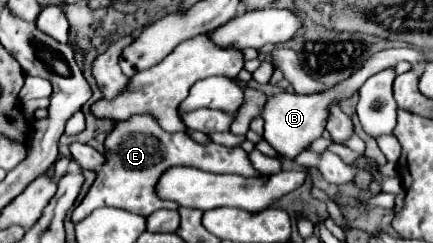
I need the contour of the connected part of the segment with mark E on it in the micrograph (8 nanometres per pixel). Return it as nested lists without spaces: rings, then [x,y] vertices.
[[[132,116],[124,122],[116,122],[114,130],[106,138],[106,162],[96,174],[92,188],[80,206],[72,212],[72,222],[84,220],[92,210],[112,206],[140,216],[150,216],[160,208],[178,210],[176,202],[160,200],[156,194],[156,182],[170,166],[194,166],[198,170],[214,170],[220,174],[260,176],[242,148],[224,148],[212,142],[198,144],[188,134],[168,134],[150,116]]]

